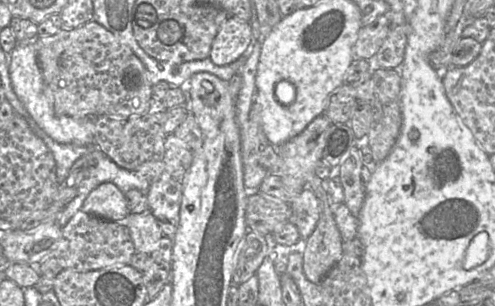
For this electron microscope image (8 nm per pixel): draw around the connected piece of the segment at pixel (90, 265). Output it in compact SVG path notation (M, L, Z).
M82 210L77 211L62 228L60 250L62 256L57 260L61 268L77 272L128 265L136 252L129 229L124 222L107 221Z

